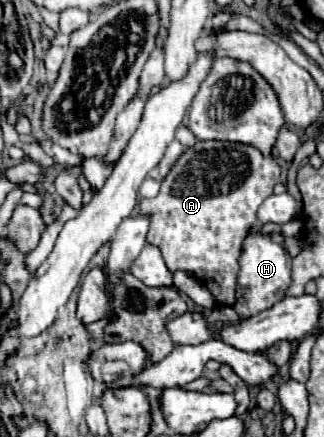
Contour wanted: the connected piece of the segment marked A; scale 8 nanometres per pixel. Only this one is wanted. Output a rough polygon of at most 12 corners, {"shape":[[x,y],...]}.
{"shape":[[197,141],[155,199],[147,243],[235,305],[241,241],[281,169]]}

